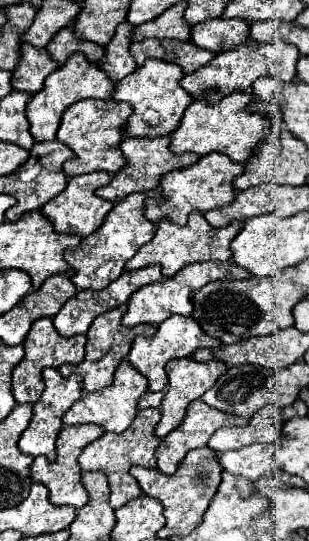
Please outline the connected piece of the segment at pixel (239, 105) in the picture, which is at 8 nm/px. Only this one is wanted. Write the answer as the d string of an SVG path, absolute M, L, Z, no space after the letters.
M236 90L214 104L208 104L206 100L192 102L184 112L184 118L180 120L180 126L170 136L172 140L170 150L174 154L194 152L198 156L206 156L210 152L222 152L236 162L246 162L260 146L260 142L268 134L272 134L272 124L274 124L274 118L270 118L268 114L250 110L252 98L254 94L250 90L246 92Z

